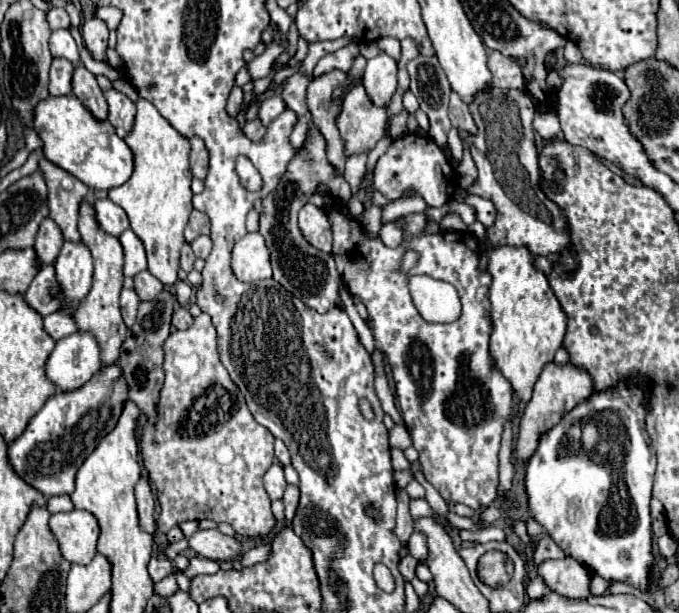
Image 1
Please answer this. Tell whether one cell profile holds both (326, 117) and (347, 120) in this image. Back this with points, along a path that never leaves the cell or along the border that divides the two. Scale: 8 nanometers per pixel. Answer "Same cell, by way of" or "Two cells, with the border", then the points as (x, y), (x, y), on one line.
Two cells, with the border (342, 99), (342, 112), (338, 115), (337, 126), (340, 130), (342, 139), (344, 139), (345, 141), (345, 152), (347, 156)

